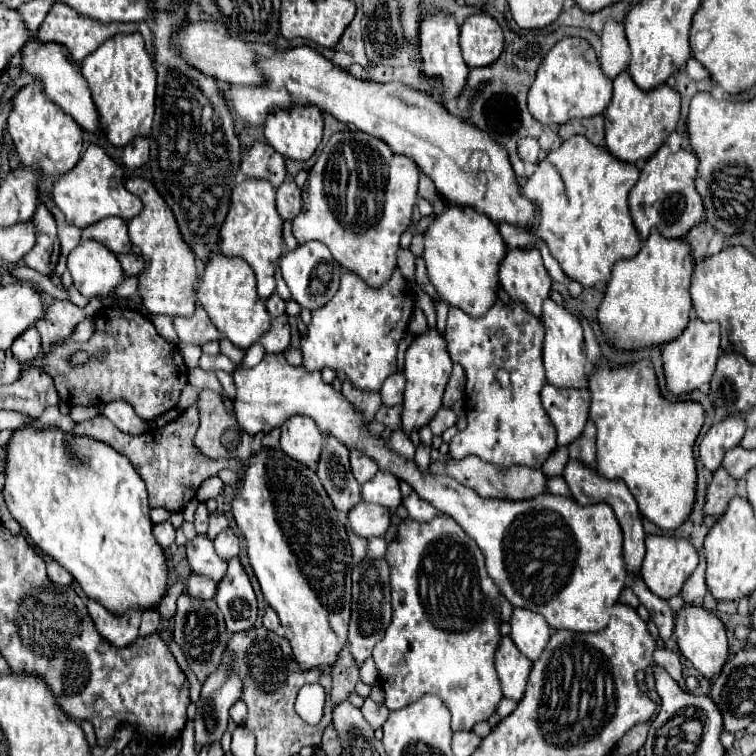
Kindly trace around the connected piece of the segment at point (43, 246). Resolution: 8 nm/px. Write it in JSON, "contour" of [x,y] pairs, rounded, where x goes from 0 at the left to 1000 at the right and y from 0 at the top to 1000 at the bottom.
{"contour":[[[56,269],[45,282],[45,300],[48,300],[48,321],[40,329],[40,335],[34,335],[32,348],[56,364],[69,364],[79,337],[79,321],[74,308],[74,292]]]}

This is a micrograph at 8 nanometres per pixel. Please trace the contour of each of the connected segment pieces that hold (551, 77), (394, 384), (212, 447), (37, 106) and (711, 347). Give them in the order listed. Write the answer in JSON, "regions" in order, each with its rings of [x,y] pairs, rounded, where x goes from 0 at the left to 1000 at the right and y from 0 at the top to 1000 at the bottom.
{"regions":[[[[767,49],[741,52],[712,89],[698,123],[698,144],[720,165],[743,165],[767,155],[796,152],[810,131],[810,107],[796,97],[786,65]]],[[[521,493],[516,496],[505,515],[503,515],[503,522],[505,522],[505,533],[508,536],[529,536],[532,533],[532,520],[534,520],[534,509],[537,509],[537,501],[532,493]]],[[[267,517],[265,525],[262,525],[262,538],[265,538],[265,565],[257,575],[257,591],[275,607],[286,607],[286,604],[294,604],[294,607],[320,607],[320,610],[328,610],[331,602],[336,602],[333,597],[333,575],[328,575],[325,570],[317,567],[315,557],[312,557],[312,549],[310,544],[302,544],[296,538],[296,530],[288,520],[283,517]]],[[[48,104],[29,115],[19,128],[19,147],[11,155],[11,173],[32,218],[50,218],[58,231],[79,234],[90,229],[108,202],[108,168],[69,136],[56,110]]],[[[915,419],[905,435],[905,440],[876,456],[876,485],[878,485],[878,499],[881,499],[881,512],[889,522],[899,525],[907,522],[926,509],[937,507],[939,499],[944,496],[947,488],[947,475],[952,470],[952,430],[950,427],[931,427]]]]}

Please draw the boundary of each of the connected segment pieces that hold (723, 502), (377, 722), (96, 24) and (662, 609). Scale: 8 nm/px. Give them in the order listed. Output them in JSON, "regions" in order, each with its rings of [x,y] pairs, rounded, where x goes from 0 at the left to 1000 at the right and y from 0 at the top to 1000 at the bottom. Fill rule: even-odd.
{"regions":[[[[950,620],[937,642],[931,681],[952,684],[963,673],[966,660],[971,660],[976,655],[974,644],[976,644],[976,636],[968,634],[960,620]]],[[[489,922],[481,927],[481,935],[479,935],[479,946],[481,946],[481,951],[495,962],[495,964],[503,964],[508,956],[511,956],[511,951],[513,951],[513,935],[505,930],[495,930]]],[[[71,4],[71,9],[69,9],[66,17],[61,20],[56,36],[50,38],[50,52],[53,52],[56,57],[77,57],[77,60],[85,60],[85,62],[93,67],[95,78],[98,78],[101,83],[106,83],[116,70],[122,70],[122,67],[124,67],[135,54],[140,54],[146,46],[153,46],[153,44],[177,44],[177,41],[185,41],[185,44],[188,44],[188,49],[190,49],[190,54],[193,54],[193,65],[198,67],[198,73],[204,73],[201,41],[198,41],[198,36],[196,36],[193,28],[183,28],[183,30],[156,30],[156,36],[146,36],[146,33],[140,33],[140,30],[135,30],[135,28],[127,28],[127,25],[122,25],[122,22],[116,22],[116,20],[108,22],[103,15],[93,12],[93,9],[85,7],[85,4]]],[[[833,763],[833,776],[839,782],[839,787],[847,792],[847,798],[857,806],[862,821],[868,824],[870,835],[873,835],[873,843],[878,848],[886,845],[886,840],[892,837],[892,808],[886,806],[884,795],[868,790],[865,784],[857,782],[857,776],[852,774],[849,763]]]]}

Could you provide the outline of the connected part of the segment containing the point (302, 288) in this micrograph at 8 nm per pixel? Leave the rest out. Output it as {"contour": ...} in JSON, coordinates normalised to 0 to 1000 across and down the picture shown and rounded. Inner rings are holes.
{"contour":[[[421,319],[397,324],[389,332],[381,332],[370,343],[370,358],[373,358],[373,366],[381,377],[389,398],[399,409],[407,409],[407,411],[418,411],[418,409],[429,406],[442,393],[442,388],[450,377],[450,364],[452,364],[452,353],[442,345],[442,340],[431,329],[431,324],[426,324]]]}

